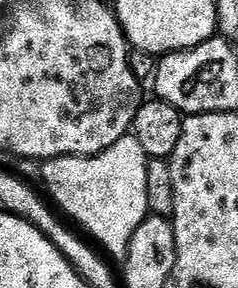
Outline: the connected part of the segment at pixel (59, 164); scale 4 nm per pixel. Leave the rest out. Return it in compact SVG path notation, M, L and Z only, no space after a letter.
M133 136L117 140L113 148L105 148L92 158L48 158L42 163L43 182L51 193L51 198L72 218L80 222L113 257L126 259L133 232L149 217L149 159L145 148Z

